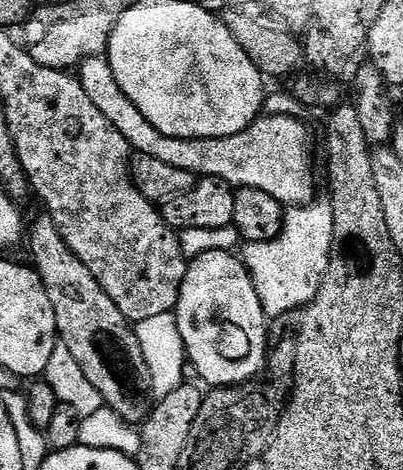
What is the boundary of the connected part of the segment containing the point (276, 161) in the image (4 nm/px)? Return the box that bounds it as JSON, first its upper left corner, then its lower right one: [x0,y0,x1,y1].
[76,56,315,207]

